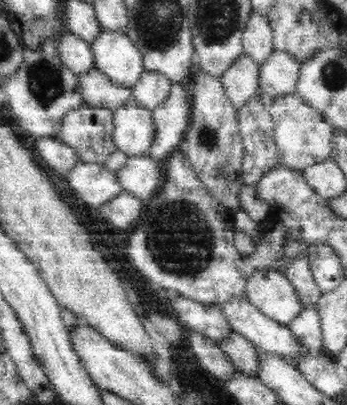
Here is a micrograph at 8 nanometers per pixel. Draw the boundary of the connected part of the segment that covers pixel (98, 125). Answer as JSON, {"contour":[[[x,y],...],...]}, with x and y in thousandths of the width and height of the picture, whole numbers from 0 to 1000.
{"contour":[[[228,252],[205,264],[187,267],[173,279],[161,316],[130,338],[167,346],[193,360],[216,390],[236,402],[291,405],[314,380],[329,375],[326,360],[314,356],[323,301],[317,299],[317,269],[254,259],[248,252]]]}

